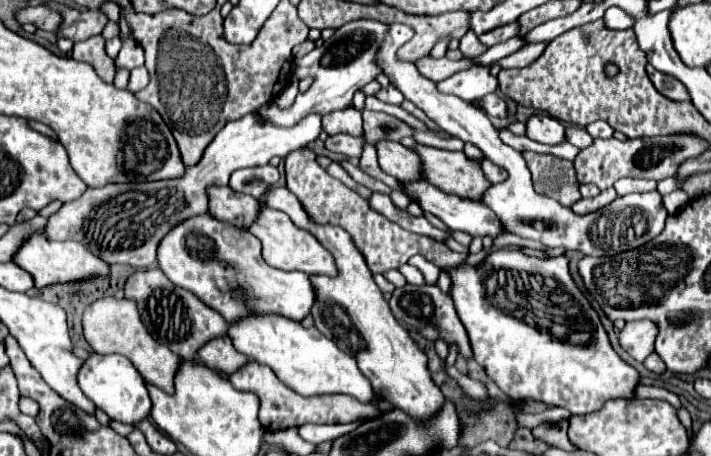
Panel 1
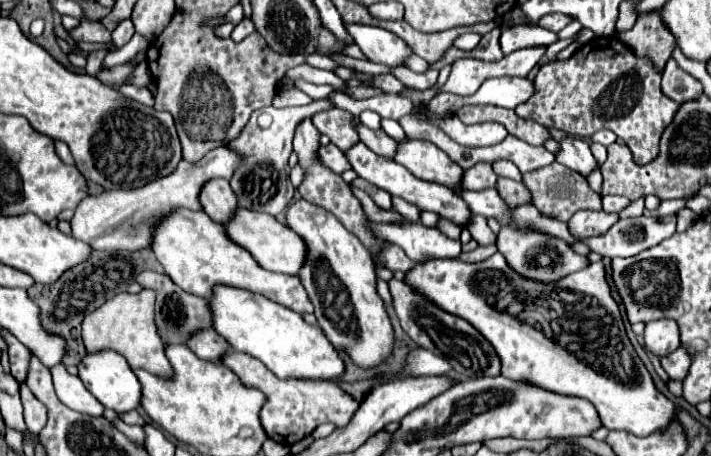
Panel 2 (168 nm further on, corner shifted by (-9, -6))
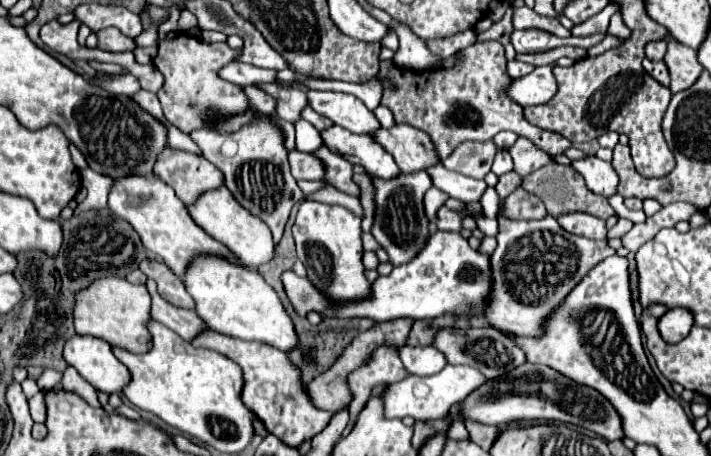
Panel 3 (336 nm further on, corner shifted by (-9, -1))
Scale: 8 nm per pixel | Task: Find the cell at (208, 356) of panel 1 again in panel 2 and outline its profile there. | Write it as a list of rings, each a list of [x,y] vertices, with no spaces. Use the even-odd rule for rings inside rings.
[[[200,329],[192,333],[186,341],[186,345],[200,357],[208,361],[220,361],[220,357],[228,351],[226,339],[220,339],[214,329]]]

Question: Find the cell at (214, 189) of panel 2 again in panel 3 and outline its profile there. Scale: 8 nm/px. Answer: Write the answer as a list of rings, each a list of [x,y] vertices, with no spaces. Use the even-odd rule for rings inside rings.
[[[170,148],[156,160],[154,174],[172,186],[184,204],[192,204],[200,194],[224,186],[224,176],[206,158]]]

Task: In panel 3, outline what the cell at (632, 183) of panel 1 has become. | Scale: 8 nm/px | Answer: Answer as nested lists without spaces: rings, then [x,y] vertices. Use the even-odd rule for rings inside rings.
[[[618,218],[618,222],[608,230],[608,238],[620,238],[632,228],[632,222],[628,218]]]

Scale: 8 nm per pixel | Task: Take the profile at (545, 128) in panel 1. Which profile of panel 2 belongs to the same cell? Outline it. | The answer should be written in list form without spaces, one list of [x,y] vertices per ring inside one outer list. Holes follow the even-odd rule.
[[[566,137],[560,141],[560,145],[562,149],[556,155],[556,161],[562,163],[564,167],[580,173],[582,177],[588,177],[594,169],[598,169],[598,163],[586,141],[576,137]]]

